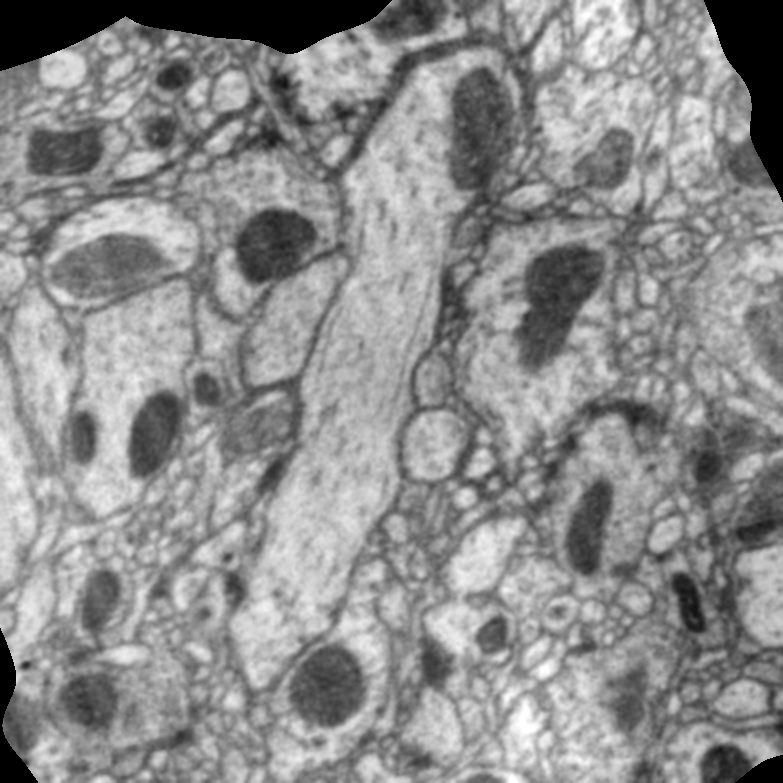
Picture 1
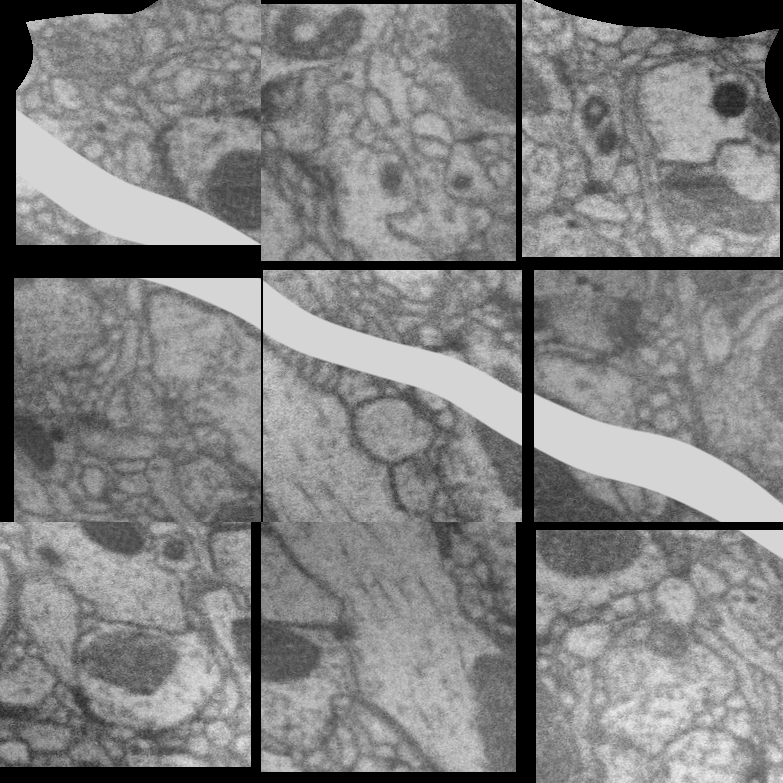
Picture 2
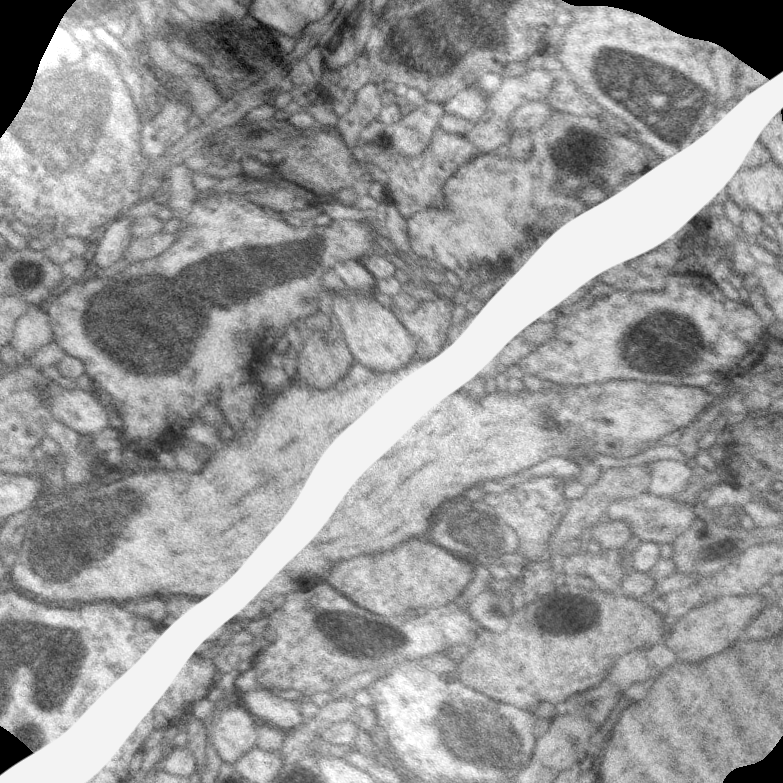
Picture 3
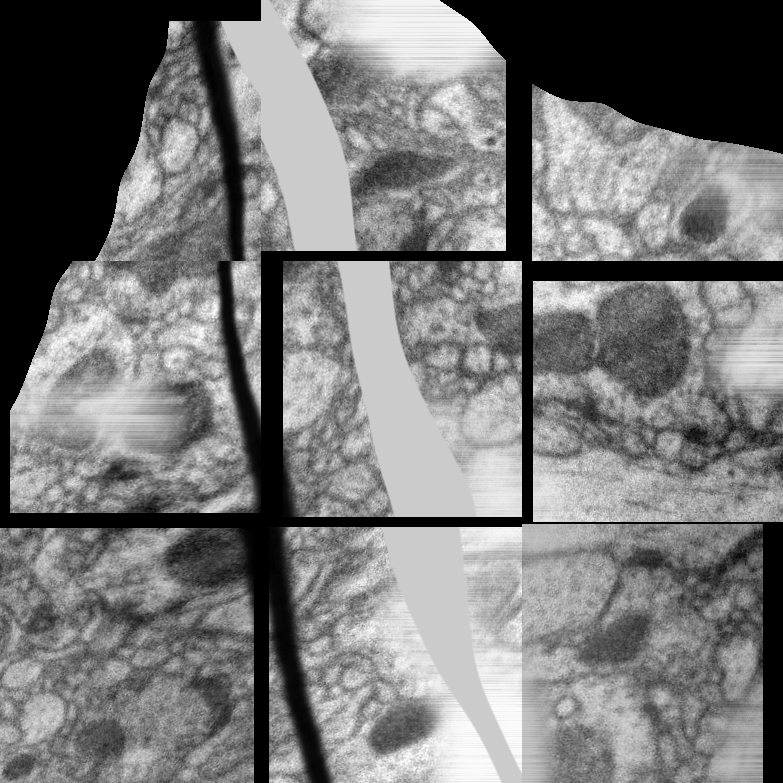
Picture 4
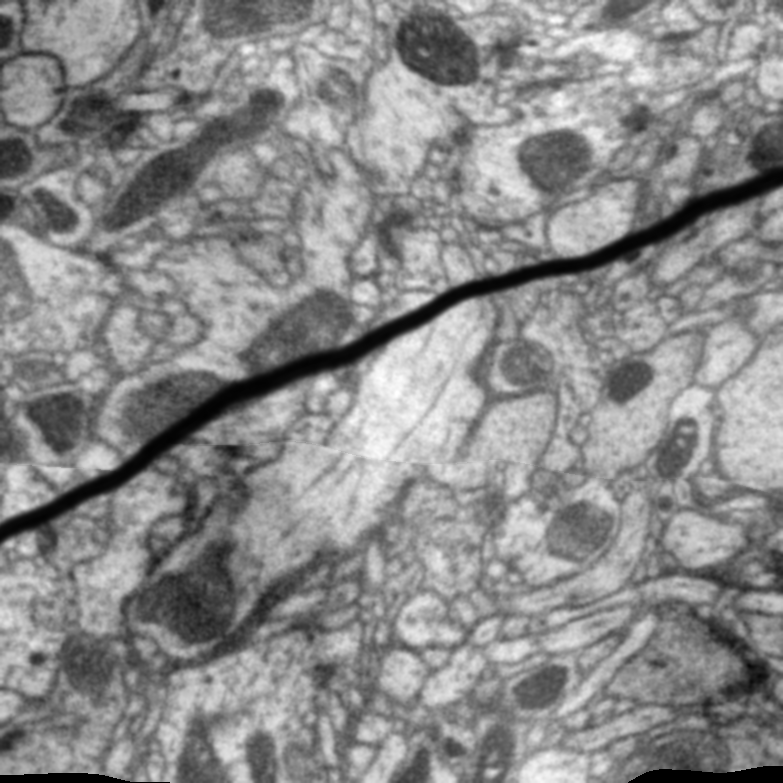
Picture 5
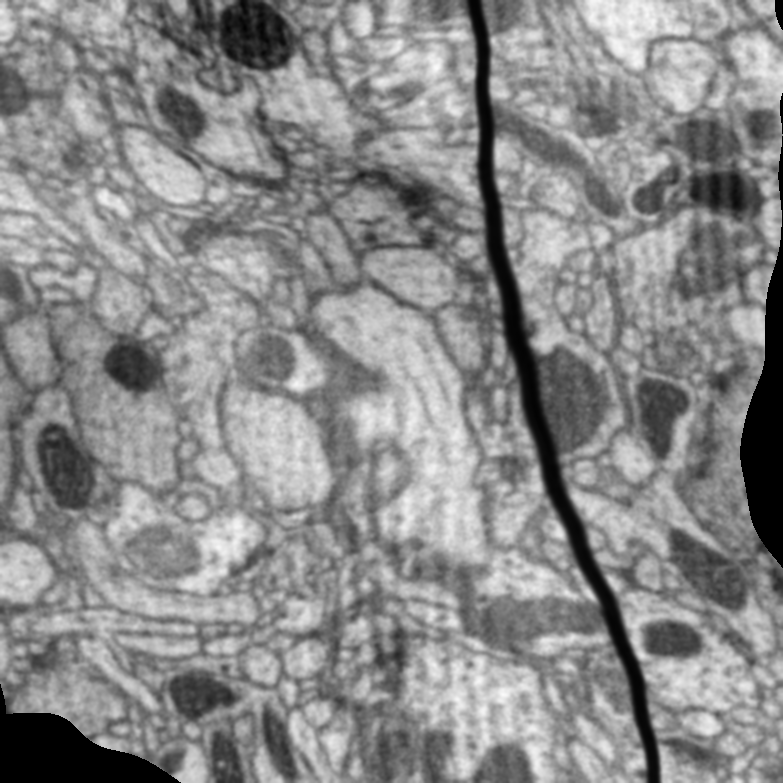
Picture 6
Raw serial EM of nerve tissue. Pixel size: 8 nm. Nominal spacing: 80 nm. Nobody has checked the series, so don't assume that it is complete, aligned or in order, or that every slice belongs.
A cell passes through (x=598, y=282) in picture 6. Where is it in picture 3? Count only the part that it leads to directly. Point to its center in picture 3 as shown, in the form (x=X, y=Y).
(x=113, y=241)

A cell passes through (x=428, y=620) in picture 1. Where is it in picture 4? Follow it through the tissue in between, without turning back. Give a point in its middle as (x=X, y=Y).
(x=191, y=429)

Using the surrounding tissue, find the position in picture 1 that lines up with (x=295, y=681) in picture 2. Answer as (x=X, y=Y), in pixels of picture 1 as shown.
(x=279, y=214)

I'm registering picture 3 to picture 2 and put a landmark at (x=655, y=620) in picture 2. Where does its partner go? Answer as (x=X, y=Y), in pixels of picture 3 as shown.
(x=37, y=366)

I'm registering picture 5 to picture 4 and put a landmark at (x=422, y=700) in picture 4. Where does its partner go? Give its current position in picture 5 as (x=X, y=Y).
(x=603, y=390)

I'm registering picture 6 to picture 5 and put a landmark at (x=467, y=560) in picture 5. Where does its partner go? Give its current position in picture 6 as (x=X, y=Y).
(x=273, y=571)

